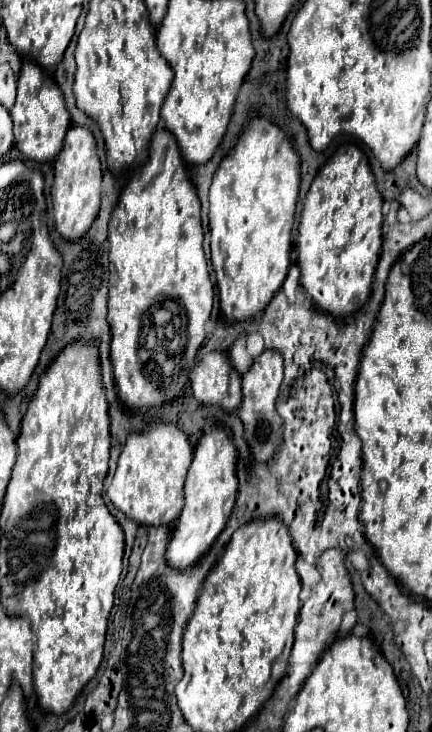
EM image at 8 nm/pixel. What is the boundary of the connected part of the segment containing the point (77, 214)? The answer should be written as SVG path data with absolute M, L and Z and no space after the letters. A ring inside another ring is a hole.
M73 125L69 127L63 149L55 159L55 181L51 187L55 227L65 239L75 241L83 237L83 233L87 233L91 221L97 217L99 211L99 195L101 195L101 161L97 157L97 145L93 133L87 127Z

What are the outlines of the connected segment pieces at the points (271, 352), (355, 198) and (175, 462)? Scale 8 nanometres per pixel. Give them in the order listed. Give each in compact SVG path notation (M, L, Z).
M265 349L259 357L253 359L253 365L243 373L243 403L241 419L245 423L245 441L249 443L257 461L267 461L275 449L281 445L281 419L275 413L275 399L279 395L279 385L283 381L283 357L275 349Z
M343 145L317 173L305 197L299 235L295 239L295 251L301 269L301 283L319 309L329 311L331 315L337 317L345 317L357 313L365 305L371 293L373 273L381 251L381 225L383 225L381 205L383 197L375 187L375 177L371 173L369 161L355 145Z
M155 425L149 431L131 433L107 495L119 511L139 525L173 525L185 505L183 483L191 461L193 445L189 435L175 425Z

